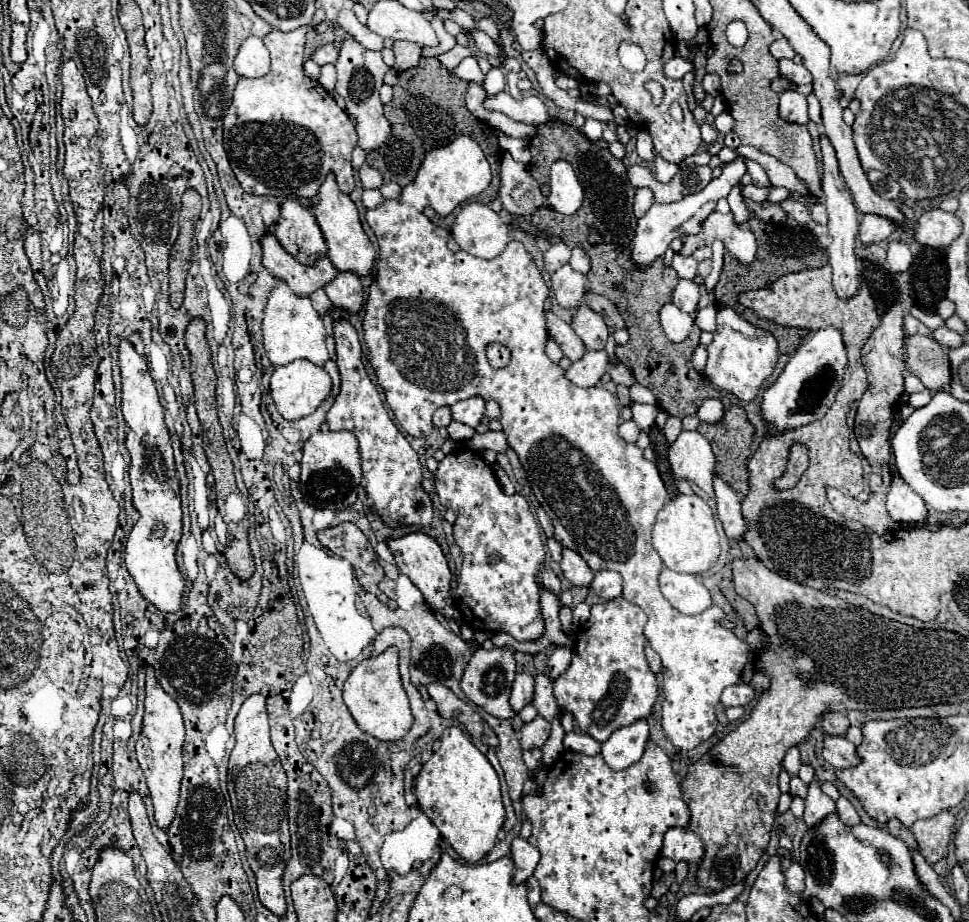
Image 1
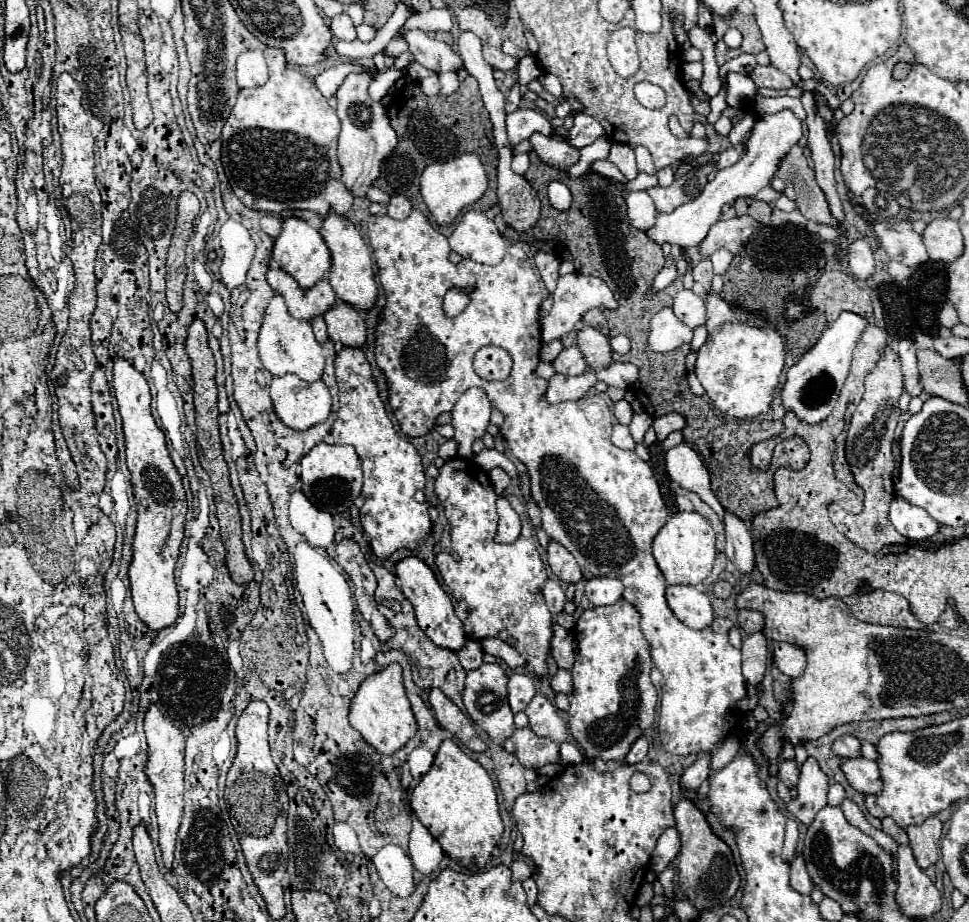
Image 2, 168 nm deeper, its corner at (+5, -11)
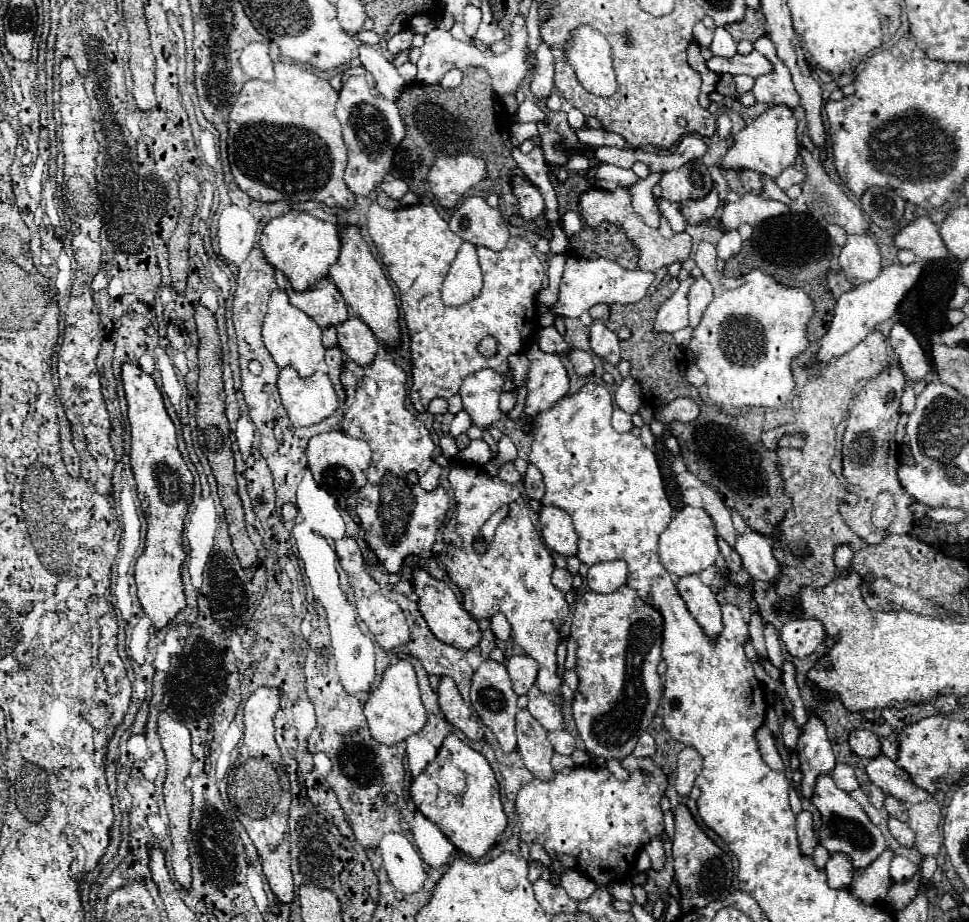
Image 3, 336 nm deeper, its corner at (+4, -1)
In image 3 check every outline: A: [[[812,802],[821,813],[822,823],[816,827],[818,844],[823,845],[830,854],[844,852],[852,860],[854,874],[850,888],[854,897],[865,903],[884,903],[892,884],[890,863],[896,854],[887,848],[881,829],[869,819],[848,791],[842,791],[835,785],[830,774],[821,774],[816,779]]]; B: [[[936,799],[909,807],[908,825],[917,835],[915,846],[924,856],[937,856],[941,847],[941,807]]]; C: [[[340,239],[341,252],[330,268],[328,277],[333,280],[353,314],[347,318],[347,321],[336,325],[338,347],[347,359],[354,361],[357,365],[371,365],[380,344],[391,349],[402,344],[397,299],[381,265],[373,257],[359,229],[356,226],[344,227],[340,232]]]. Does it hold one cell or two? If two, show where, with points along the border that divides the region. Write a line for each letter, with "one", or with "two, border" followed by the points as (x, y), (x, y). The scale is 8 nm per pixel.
A: two, border (887, 849), (867, 866), (854, 870)
B: one
C: two, border (352, 314), (358, 317), (380, 343)

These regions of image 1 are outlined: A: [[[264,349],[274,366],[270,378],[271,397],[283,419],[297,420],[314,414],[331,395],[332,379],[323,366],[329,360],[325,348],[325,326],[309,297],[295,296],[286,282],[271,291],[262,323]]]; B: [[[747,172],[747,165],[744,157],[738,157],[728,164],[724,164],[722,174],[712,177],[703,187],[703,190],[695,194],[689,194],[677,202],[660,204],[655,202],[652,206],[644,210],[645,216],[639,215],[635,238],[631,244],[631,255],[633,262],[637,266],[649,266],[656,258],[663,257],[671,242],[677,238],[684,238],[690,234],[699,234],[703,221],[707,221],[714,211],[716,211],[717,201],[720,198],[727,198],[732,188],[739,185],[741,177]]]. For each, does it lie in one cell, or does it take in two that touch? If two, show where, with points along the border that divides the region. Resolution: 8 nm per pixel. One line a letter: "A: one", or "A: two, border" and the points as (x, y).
A: two, border (318, 366), (306, 358), (300, 358), (293, 359), (284, 365), (279, 365), (274, 372)
B: one

